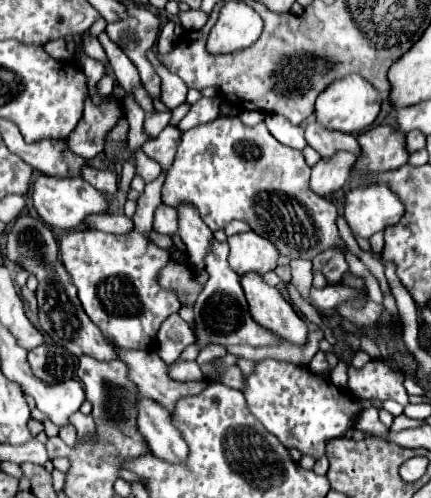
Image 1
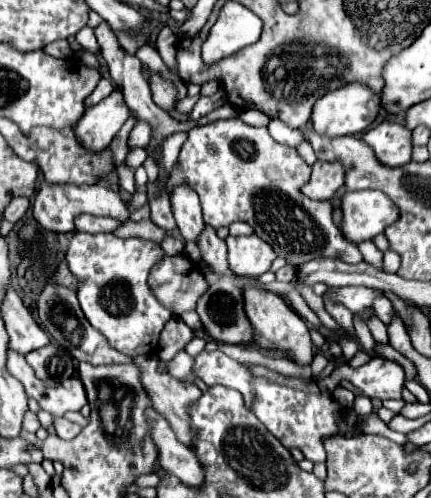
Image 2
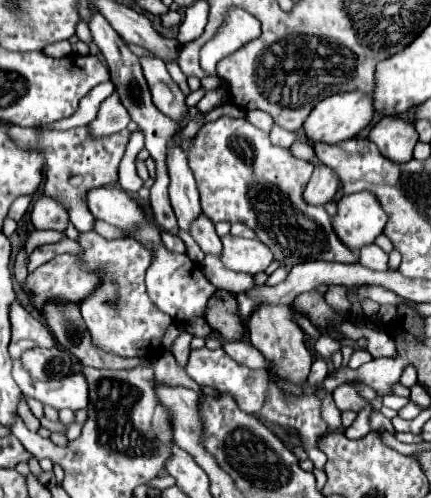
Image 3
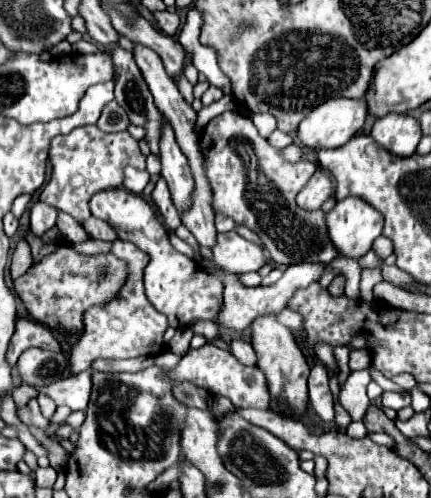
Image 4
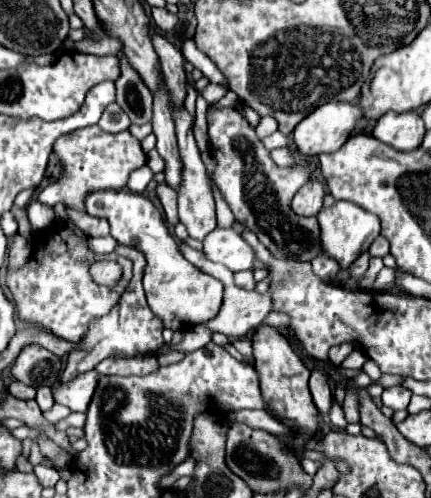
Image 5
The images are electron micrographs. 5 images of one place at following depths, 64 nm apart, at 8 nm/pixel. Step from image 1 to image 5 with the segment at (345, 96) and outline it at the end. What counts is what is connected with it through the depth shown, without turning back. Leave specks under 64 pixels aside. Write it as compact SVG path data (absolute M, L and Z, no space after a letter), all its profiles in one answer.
M326 102L306 116L294 130L294 142L304 156L336 152L362 118L362 108L350 102Z

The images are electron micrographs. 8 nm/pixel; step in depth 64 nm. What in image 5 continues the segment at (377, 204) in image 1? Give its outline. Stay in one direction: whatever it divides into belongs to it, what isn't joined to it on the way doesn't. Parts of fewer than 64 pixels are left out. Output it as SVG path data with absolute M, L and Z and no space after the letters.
M346 200L336 202L330 208L322 208L318 214L318 220L320 220L320 228L322 228L320 240L324 244L324 252L328 252L328 256L336 258L342 268L348 268L362 252L366 252L380 234L380 218L376 214L364 210L362 206L358 206L354 202L346 202Z

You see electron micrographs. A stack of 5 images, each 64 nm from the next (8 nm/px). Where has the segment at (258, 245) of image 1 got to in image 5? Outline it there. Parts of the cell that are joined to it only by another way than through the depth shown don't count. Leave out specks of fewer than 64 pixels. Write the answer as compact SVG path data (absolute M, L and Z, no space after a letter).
M216 228L208 234L208 240L204 240L204 254L212 262L226 264L232 272L252 270L256 262L254 250L242 240L236 228Z

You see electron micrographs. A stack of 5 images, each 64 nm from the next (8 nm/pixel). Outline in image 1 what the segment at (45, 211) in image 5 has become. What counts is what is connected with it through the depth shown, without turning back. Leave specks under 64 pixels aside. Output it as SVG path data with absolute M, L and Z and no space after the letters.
M38 174L32 182L32 190L34 207L40 214L40 218L44 218L44 222L60 230L76 228L84 220L84 216L106 210L104 196L96 188L92 188L88 182L84 182L82 178L54 178L54 176Z

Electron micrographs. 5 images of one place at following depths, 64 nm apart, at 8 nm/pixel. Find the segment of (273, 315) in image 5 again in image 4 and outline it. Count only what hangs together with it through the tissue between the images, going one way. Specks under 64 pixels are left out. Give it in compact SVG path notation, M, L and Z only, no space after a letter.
M285 308L280 311L278 314L278 321L286 326L288 326L293 331L299 332L303 330L303 318L297 312Z

